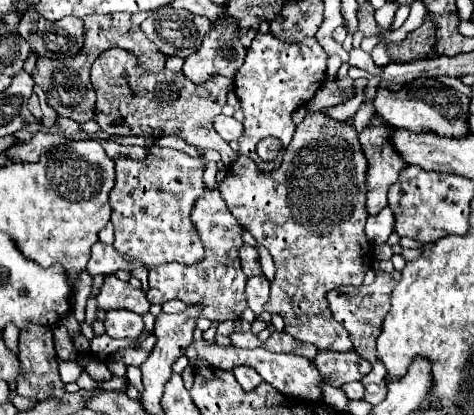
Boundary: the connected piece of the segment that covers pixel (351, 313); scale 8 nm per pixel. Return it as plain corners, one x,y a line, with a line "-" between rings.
376,270
376,282
370,286
366,286
366,284
342,286
342,288
336,288
330,294
326,294
326,300
330,304
334,320
342,322
342,326
350,332
354,350
362,358
366,358
370,364
376,362
376,340
378,340
378,334
382,332
382,322
384,322
384,316
390,308
390,286
394,286
398,282
400,282
400,272
386,274
382,270

